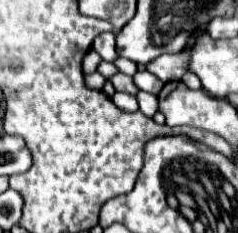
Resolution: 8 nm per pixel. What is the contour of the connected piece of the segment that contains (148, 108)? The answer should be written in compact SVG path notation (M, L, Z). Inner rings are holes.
M139 91L137 93L137 99L139 99L139 111L147 117L153 117L157 113L157 97L147 93L147 91Z

